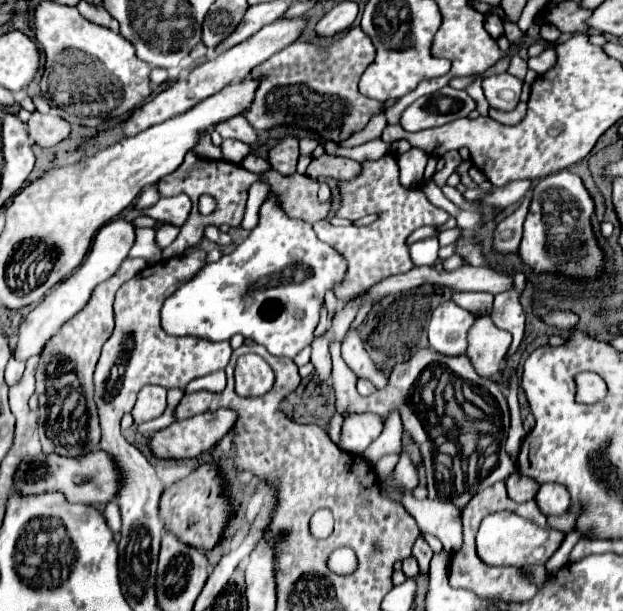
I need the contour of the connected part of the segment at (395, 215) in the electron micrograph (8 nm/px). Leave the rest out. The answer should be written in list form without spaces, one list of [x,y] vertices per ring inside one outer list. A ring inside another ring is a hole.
[[[386,154],[378,160],[364,160],[364,162],[360,162],[360,166],[362,166],[362,170],[356,178],[338,182],[342,204],[336,210],[336,216],[354,220],[354,218],[362,218],[366,214],[376,214],[378,220],[374,224],[370,224],[368,228],[366,226],[364,228],[354,228],[354,226],[336,228],[328,220],[314,224],[314,232],[322,242],[326,242],[326,238],[330,238],[330,234],[332,234],[330,240],[334,240],[334,246],[338,240],[352,240],[352,242],[340,242],[340,244],[356,244],[356,248],[354,246],[338,248],[338,252],[348,260],[348,272],[346,272],[344,284],[340,284],[340,288],[336,288],[336,298],[342,302],[362,296],[368,288],[372,288],[374,284],[382,282],[388,276],[408,272],[412,268],[412,260],[408,254],[406,238],[420,226],[438,226],[450,218],[450,214],[446,210],[428,202],[428,198],[420,186],[404,188],[400,184],[398,160],[394,154]],[[346,232],[352,232],[352,234],[346,234]]]

